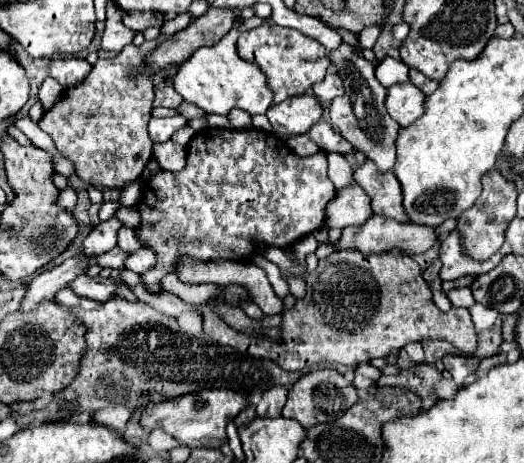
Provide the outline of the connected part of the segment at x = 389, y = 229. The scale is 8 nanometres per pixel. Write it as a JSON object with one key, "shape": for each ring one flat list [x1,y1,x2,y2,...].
{"shape":[[373,215,373,217,369,217,369,221,365,221,359,227,345,227,343,235,337,241,331,241,331,245,335,247,335,251,357,249,361,253,385,253,385,251,391,251,391,249,399,249,399,251,405,251,405,253,423,253,435,241,437,241,437,235,435,235,433,227,415,225,415,223,399,223,395,219,389,219,389,217]]}

